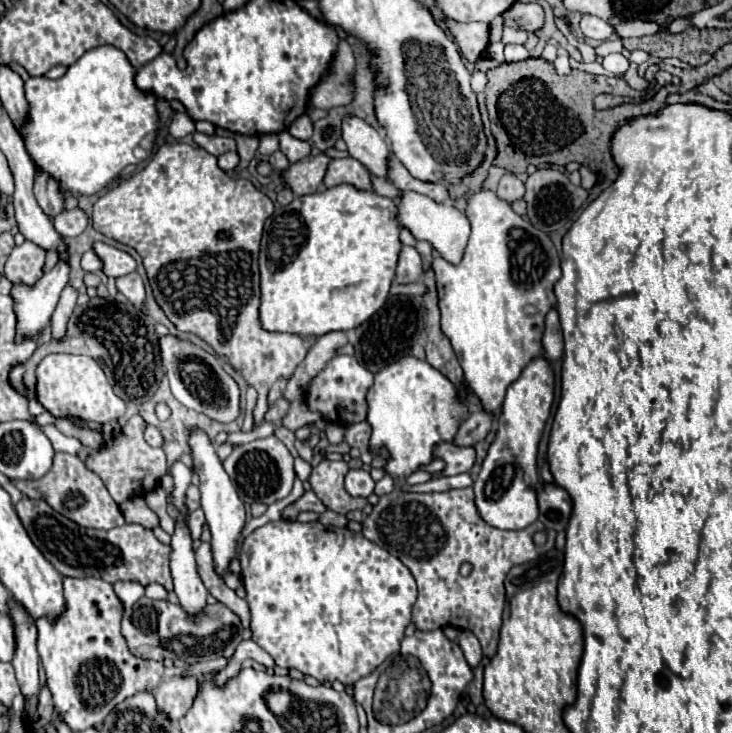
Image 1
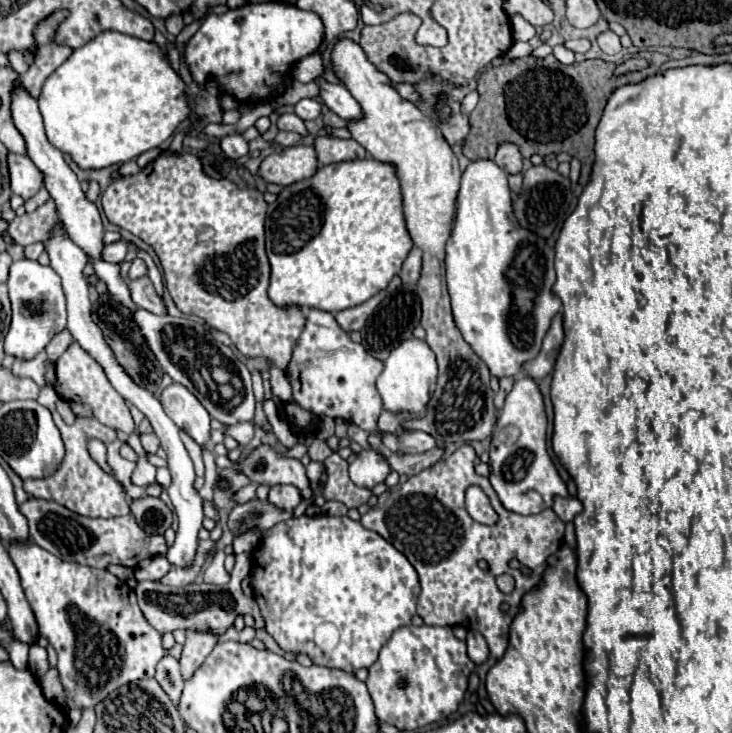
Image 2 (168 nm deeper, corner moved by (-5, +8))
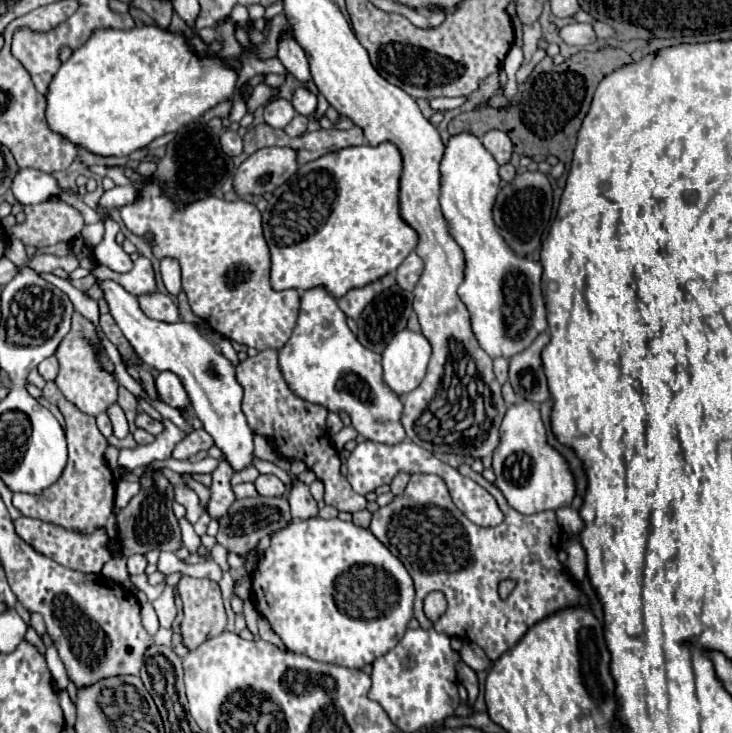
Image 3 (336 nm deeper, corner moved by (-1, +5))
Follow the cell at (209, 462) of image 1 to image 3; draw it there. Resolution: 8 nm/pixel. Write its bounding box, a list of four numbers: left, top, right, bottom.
[156,371,190,411]

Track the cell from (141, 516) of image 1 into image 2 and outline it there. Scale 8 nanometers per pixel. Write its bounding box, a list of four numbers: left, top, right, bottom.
[130,496,174,534]

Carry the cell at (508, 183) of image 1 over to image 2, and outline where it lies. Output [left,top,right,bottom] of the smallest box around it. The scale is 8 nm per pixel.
[496,142,522,174]

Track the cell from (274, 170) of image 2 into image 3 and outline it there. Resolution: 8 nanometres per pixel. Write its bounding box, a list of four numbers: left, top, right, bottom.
[234,147,298,195]

